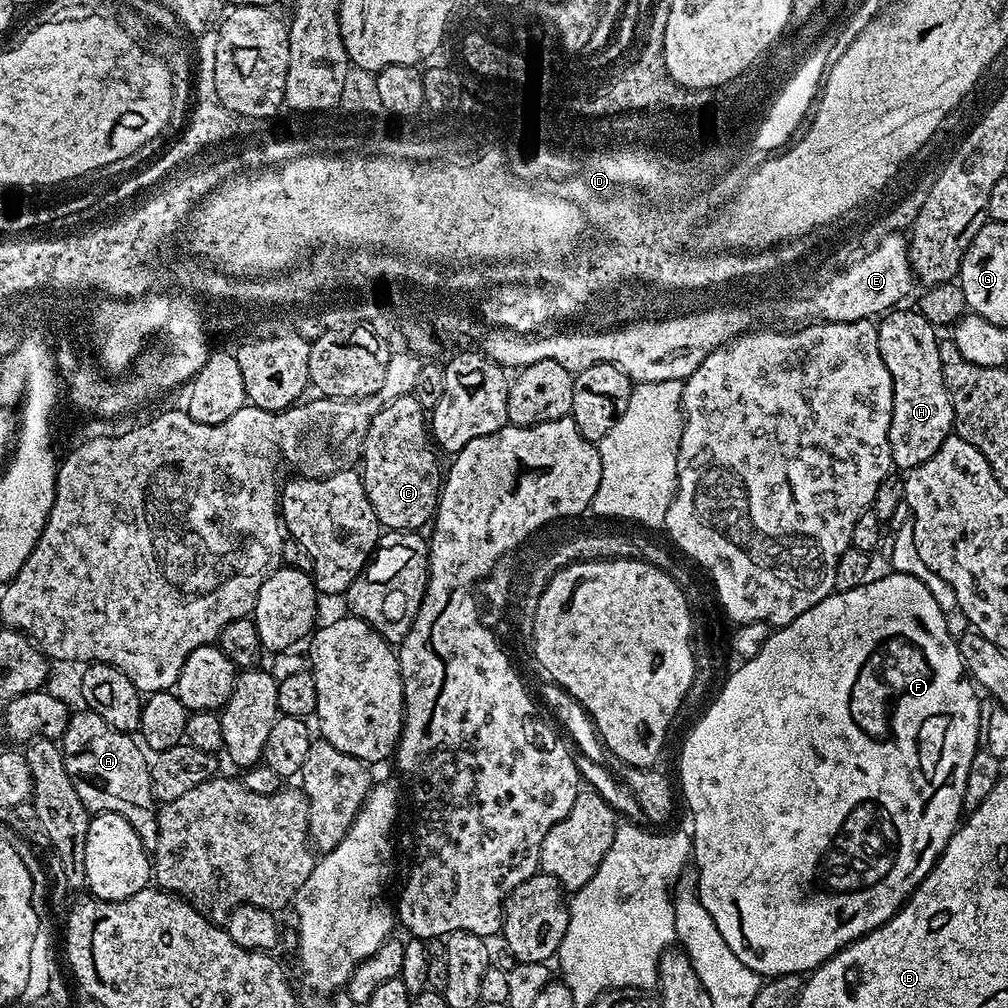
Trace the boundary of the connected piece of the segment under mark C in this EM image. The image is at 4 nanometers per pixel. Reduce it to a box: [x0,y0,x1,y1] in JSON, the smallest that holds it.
[362,395,442,532]

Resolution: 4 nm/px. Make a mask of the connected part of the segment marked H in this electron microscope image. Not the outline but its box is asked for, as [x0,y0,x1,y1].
[876,310,954,470]

